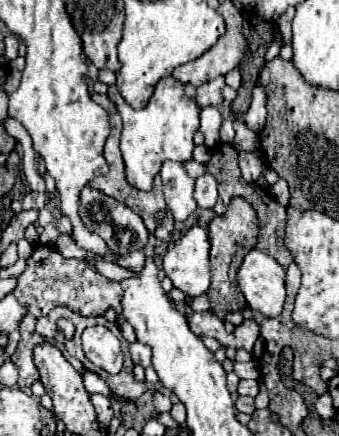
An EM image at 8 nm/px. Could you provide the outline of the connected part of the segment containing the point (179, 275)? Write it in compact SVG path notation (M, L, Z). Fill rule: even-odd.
M193 225L177 243L173 249L169 249L163 257L163 271L165 275L173 281L173 287L177 287L179 291L183 291L185 295L197 297L207 293L209 289L209 237L207 237L207 229Z

